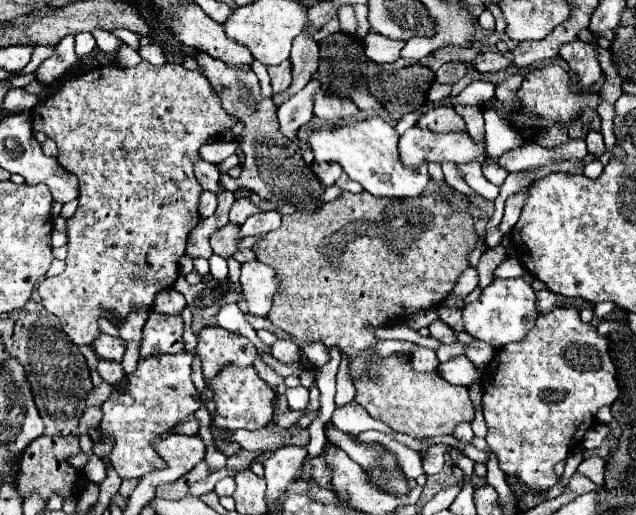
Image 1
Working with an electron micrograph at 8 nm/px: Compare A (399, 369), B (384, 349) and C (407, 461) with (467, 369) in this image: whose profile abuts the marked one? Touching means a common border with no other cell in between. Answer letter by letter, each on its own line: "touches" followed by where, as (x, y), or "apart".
A: touches (450, 382)
B: apart
C: apart

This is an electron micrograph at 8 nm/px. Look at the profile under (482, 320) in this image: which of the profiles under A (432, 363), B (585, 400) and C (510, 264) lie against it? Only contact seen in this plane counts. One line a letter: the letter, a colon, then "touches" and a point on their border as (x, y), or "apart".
A: apart
B: touches (522, 337)
C: touches (507, 278)

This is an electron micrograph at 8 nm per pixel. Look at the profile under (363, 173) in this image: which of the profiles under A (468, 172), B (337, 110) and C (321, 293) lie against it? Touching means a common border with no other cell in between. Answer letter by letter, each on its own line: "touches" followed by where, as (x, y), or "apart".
A: apart
B: touches (339, 123)
C: touches (390, 197)

